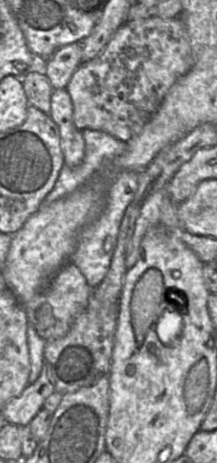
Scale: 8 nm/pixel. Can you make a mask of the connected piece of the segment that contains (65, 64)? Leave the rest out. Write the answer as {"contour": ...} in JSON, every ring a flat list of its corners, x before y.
{"contour":[[74,42,58,49,46,60,45,74,54,90,66,88,73,73,82,64,82,47]]}

